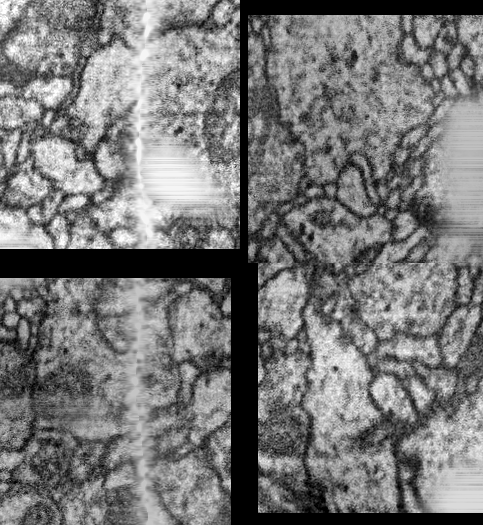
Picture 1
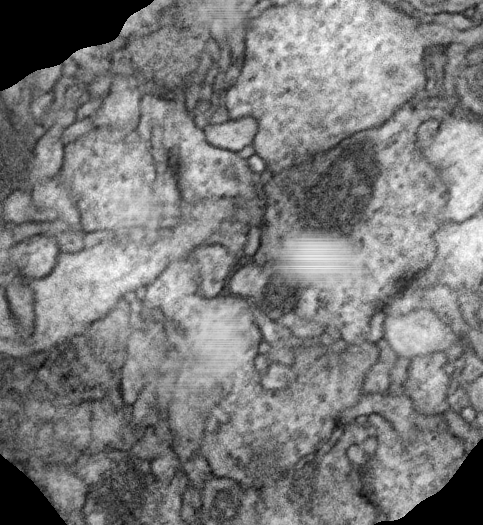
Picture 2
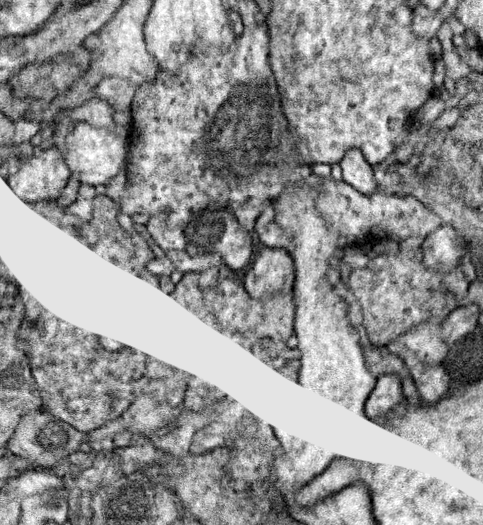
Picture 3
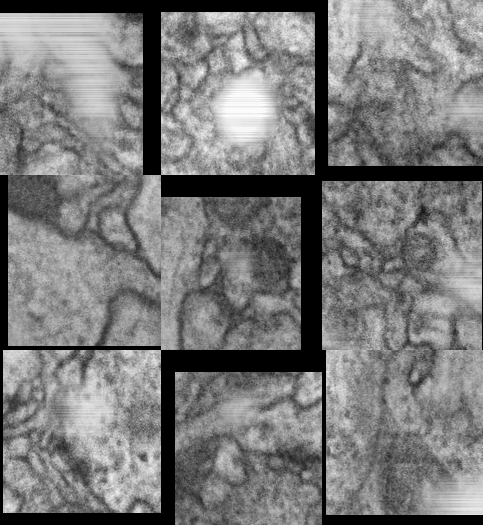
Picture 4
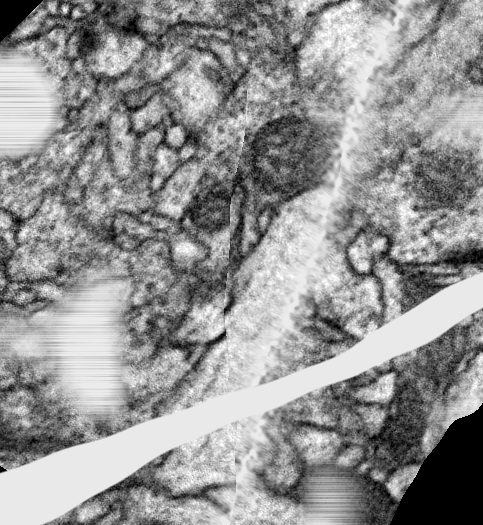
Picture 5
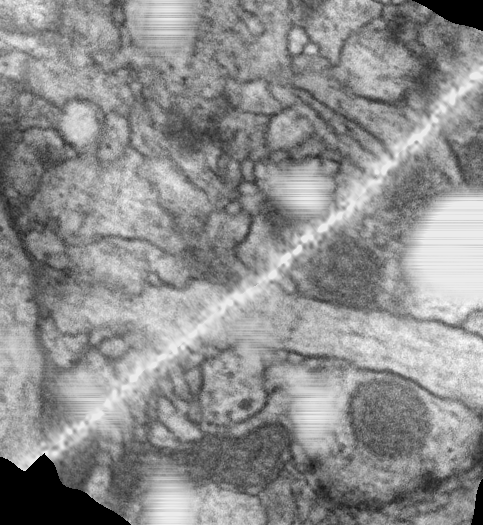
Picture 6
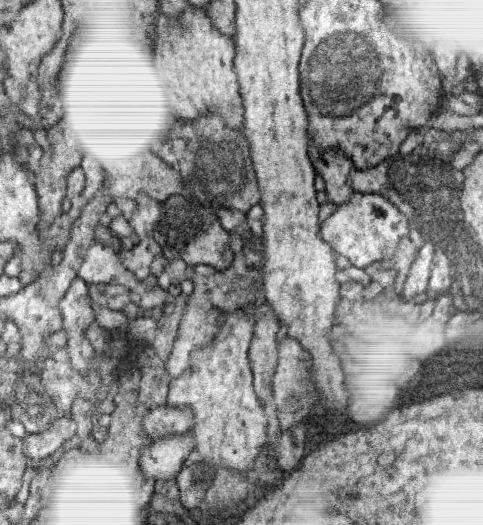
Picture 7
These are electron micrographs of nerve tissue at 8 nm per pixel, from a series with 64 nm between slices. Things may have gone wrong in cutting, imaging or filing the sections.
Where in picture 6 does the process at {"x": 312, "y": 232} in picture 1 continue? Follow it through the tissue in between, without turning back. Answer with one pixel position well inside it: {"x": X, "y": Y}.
{"x": 232, "y": 388}

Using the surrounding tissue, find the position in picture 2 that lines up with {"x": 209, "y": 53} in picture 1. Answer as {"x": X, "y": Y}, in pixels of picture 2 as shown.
{"x": 403, "y": 170}

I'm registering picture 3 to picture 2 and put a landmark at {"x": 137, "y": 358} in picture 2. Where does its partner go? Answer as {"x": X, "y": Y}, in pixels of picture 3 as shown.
{"x": 220, "y": 421}

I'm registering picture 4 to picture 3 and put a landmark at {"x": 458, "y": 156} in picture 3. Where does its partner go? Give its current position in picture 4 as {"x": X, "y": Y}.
{"x": 34, "y": 505}

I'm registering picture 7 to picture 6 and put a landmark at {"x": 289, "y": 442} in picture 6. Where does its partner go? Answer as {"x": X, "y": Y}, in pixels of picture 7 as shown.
{"x": 400, "y": 158}

